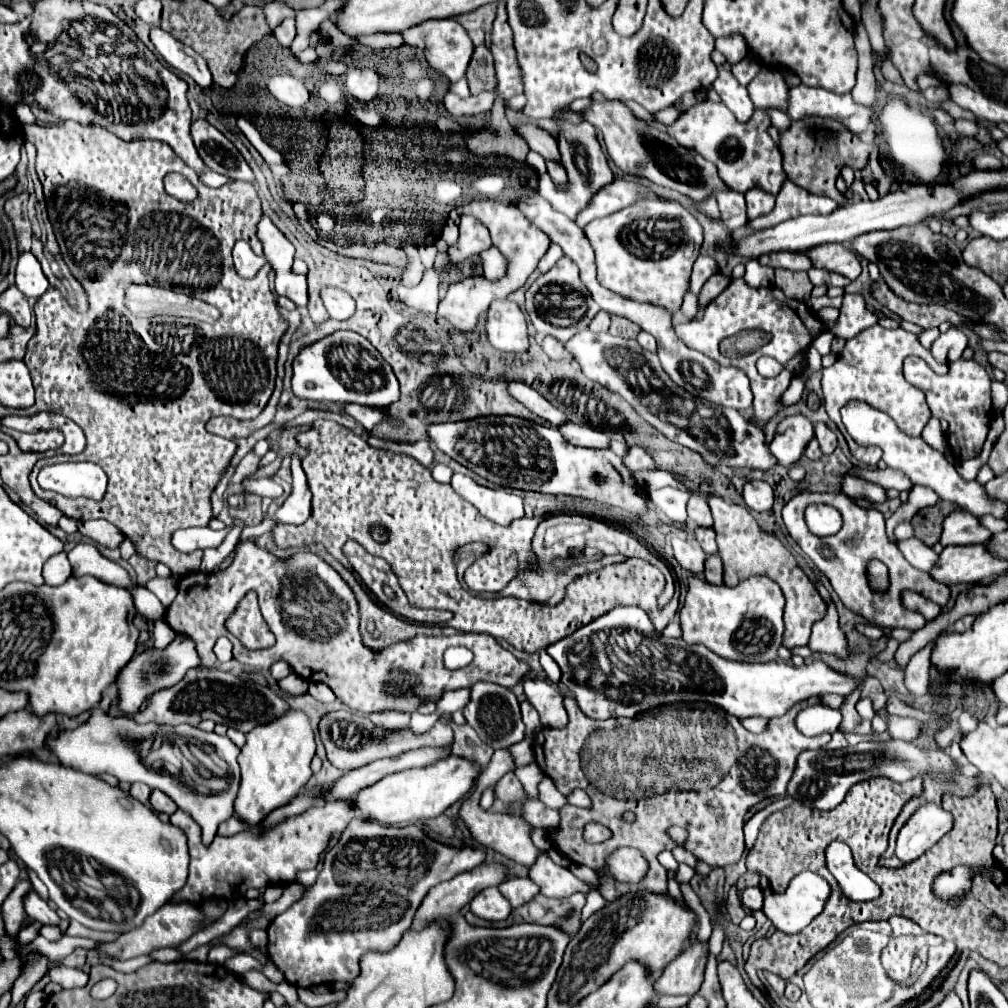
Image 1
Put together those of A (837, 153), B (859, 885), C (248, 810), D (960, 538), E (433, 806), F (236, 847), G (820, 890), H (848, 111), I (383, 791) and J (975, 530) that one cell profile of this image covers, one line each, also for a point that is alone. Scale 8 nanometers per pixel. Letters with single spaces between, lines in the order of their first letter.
A
B
C
D J
E I
F
G
H

